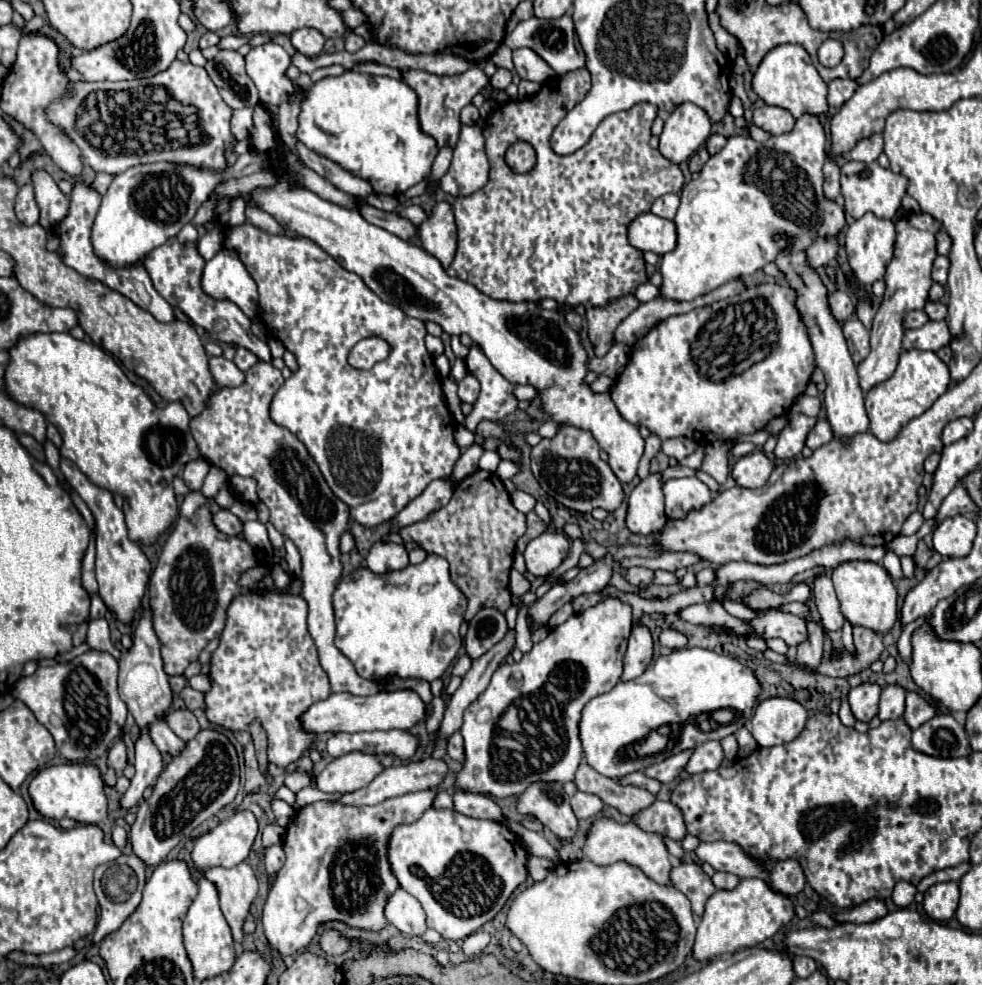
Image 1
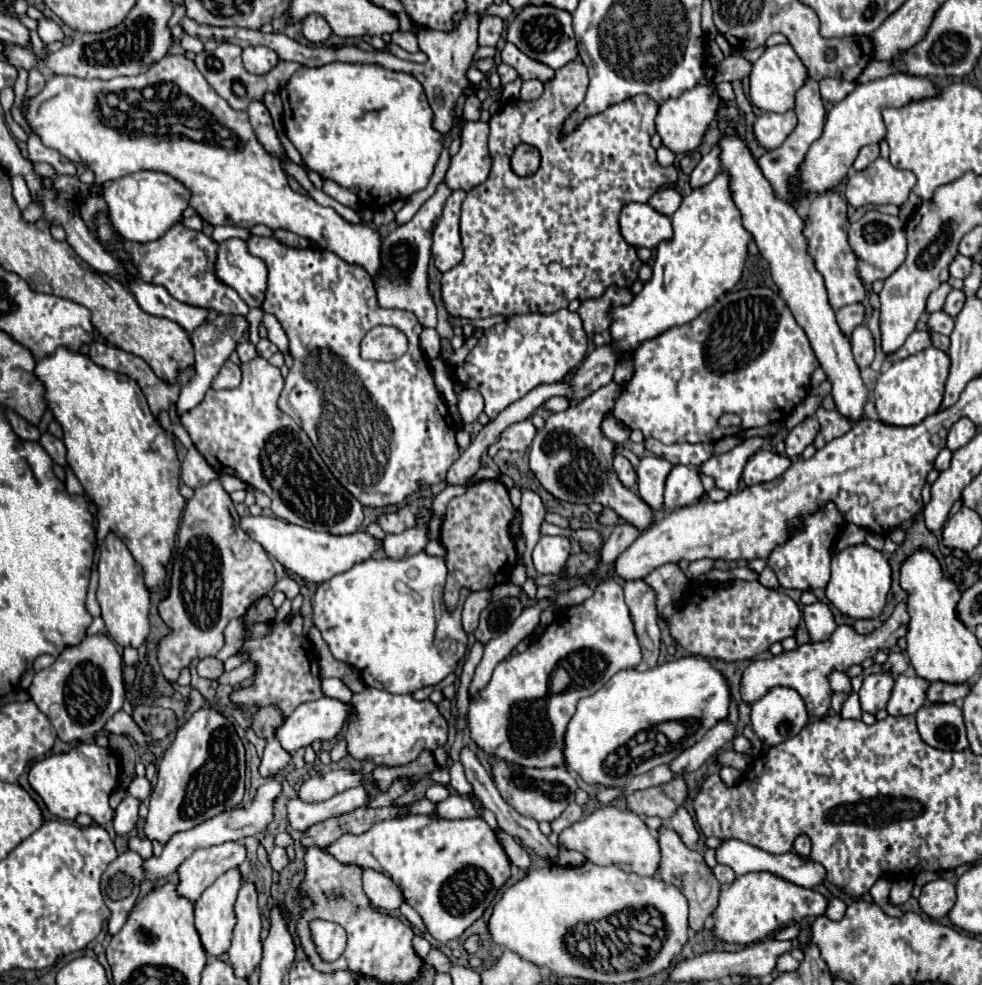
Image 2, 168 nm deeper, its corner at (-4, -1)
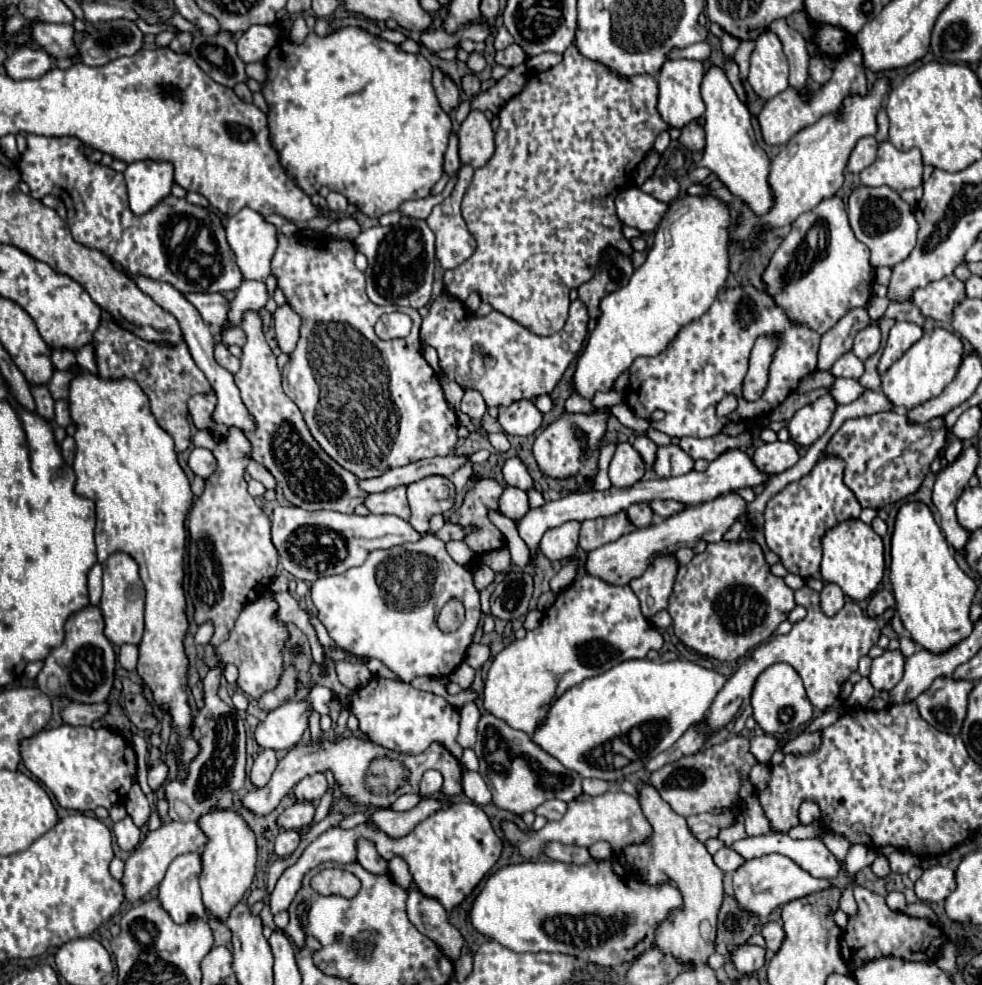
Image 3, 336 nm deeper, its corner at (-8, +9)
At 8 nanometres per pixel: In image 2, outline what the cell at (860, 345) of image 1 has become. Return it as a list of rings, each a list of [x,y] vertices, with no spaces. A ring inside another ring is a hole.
[[[860,325],[854,329],[852,337],[852,353],[854,353],[854,361],[860,369],[870,367],[870,363],[874,361],[874,339],[872,333],[868,331],[866,325]]]

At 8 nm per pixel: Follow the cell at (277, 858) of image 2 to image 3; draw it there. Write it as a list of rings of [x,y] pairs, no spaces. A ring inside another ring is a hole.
[[[294,829],[280,833],[276,837],[276,855],[278,857],[288,857],[298,847],[298,843],[300,843],[300,837],[298,837],[298,833]]]

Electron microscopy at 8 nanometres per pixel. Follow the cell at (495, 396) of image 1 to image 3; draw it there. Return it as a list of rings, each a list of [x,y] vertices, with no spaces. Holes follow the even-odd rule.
[[[442,293],[436,301],[432,301],[428,317],[422,319],[420,339],[422,339],[422,343],[426,343],[438,351],[440,367],[448,379],[456,381],[462,389],[480,391],[488,407],[508,407],[510,403],[514,403],[518,399],[536,399],[554,389],[554,385],[560,381],[562,373],[582,351],[584,341],[588,337],[588,311],[584,313],[584,309],[586,309],[586,305],[582,301],[578,301],[578,299],[572,301],[570,315],[568,315],[564,329],[556,335],[540,337],[540,335],[528,331],[526,327],[522,327],[518,321],[514,321],[498,311],[492,311],[490,315],[476,319],[466,311],[464,303]]]

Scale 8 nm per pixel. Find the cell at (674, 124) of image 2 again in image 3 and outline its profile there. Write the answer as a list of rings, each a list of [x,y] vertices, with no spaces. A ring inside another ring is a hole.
[[[676,59],[676,61],[668,61],[664,63],[664,67],[658,73],[658,85],[660,85],[660,95],[658,95],[658,113],[662,115],[662,119],[676,129],[686,127],[688,123],[692,123],[694,119],[698,119],[704,111],[706,105],[702,101],[702,79],[704,79],[704,65],[700,61],[688,61],[688,59]]]

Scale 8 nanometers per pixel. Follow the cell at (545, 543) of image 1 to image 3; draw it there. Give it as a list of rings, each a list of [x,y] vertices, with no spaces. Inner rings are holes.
[[[568,521],[560,527],[548,529],[540,541],[540,551],[550,561],[564,561],[570,559],[578,551],[578,521]]]

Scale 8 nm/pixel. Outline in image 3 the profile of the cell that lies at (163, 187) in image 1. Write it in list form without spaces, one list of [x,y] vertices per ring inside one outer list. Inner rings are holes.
[[[150,159],[136,161],[128,165],[124,179],[132,213],[144,215],[170,195],[174,185],[174,167],[172,163],[156,163]]]

